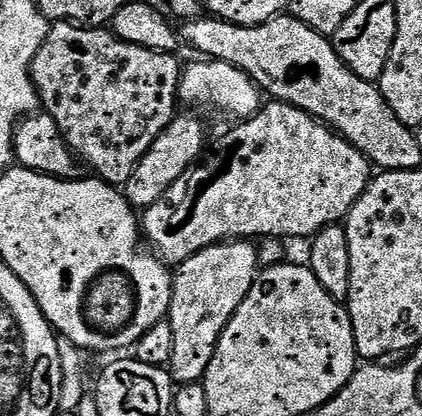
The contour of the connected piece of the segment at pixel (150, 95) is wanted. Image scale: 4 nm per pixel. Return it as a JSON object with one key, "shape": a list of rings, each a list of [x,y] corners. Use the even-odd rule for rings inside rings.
{"shape":[[[56,22],[49,27],[46,42],[40,47],[38,54],[34,58],[34,62],[32,63],[32,82],[36,86],[38,100],[42,105],[43,111],[56,119],[56,125],[60,133],[64,135],[64,141],[72,147],[77,157],[85,165],[88,163],[96,171],[93,173],[99,179],[106,180],[113,186],[122,186],[134,174],[138,162],[146,154],[146,150],[150,150],[150,146],[156,141],[158,134],[162,134],[162,130],[166,130],[166,126],[172,121],[172,117],[177,115],[178,108],[176,108],[176,104],[178,105],[182,68],[181,65],[176,65],[176,58],[175,55],[166,52],[155,52],[149,48],[134,46],[130,42],[119,40],[115,32],[109,30],[107,27],[85,28],[82,24]]]}

